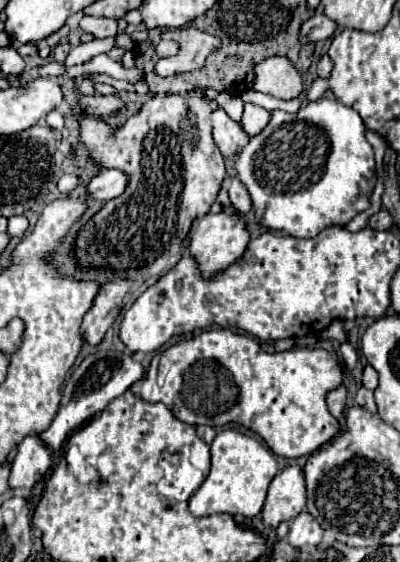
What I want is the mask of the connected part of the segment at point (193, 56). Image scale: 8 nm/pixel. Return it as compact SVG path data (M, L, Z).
M186 25L184 29L166 29L162 39L174 39L180 45L180 53L176 57L160 59L156 69L166 69L166 73L188 73L200 71L208 59L208 55L218 47L220 39L194 27Z

